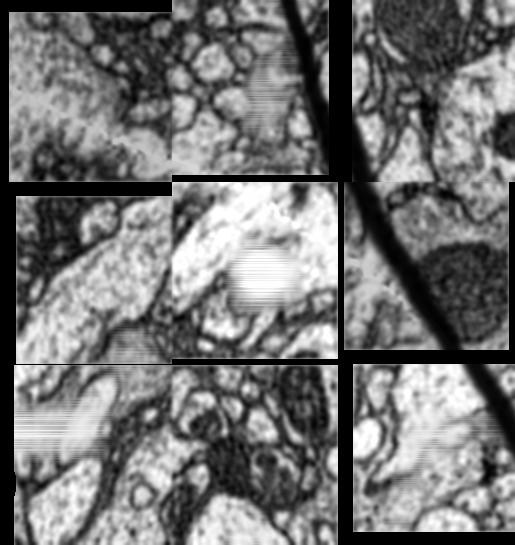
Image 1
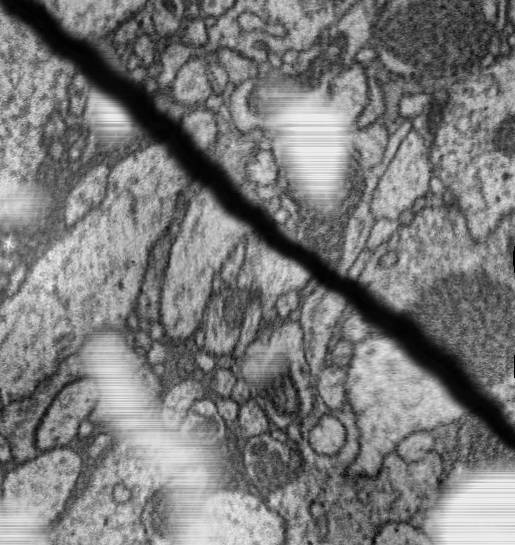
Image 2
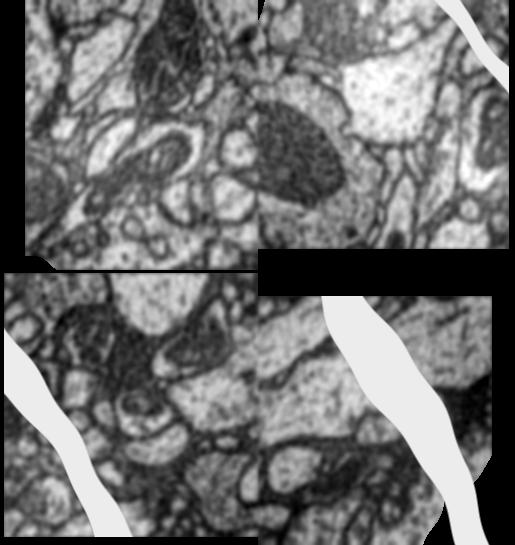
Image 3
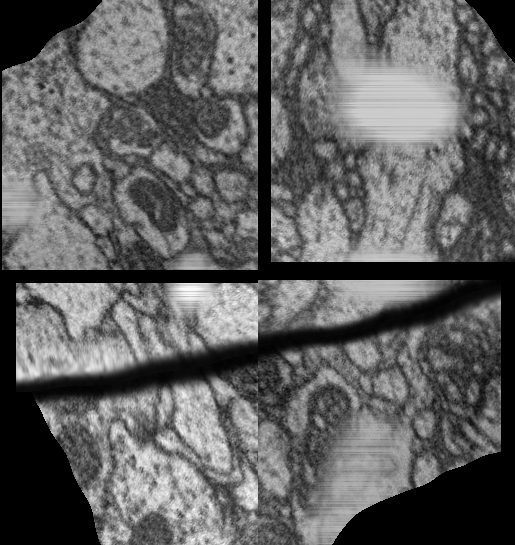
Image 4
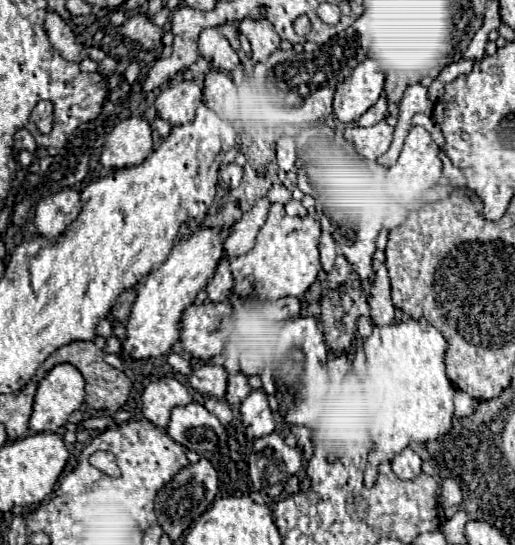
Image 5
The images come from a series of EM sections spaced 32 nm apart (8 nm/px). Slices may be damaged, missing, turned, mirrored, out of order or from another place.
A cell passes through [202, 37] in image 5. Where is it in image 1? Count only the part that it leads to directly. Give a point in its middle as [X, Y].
[210, 64]

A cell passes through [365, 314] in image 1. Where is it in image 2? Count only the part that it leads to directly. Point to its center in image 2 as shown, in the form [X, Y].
[320, 308]

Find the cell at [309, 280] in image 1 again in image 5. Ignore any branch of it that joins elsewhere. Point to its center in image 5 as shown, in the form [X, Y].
[283, 263]

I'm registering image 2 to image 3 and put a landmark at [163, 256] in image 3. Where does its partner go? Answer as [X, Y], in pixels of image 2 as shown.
[241, 16]

